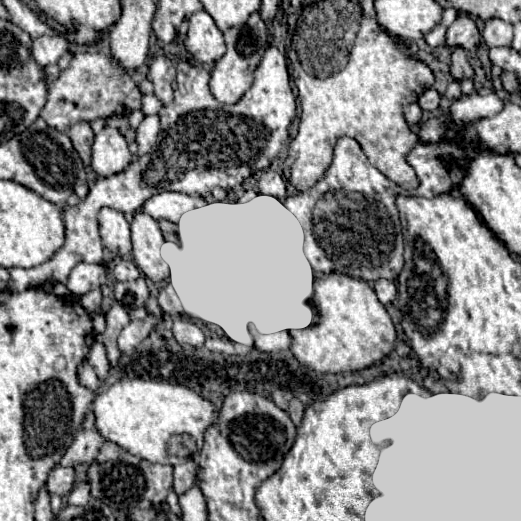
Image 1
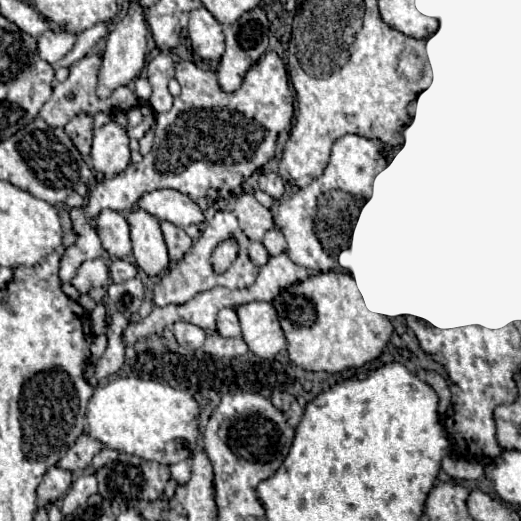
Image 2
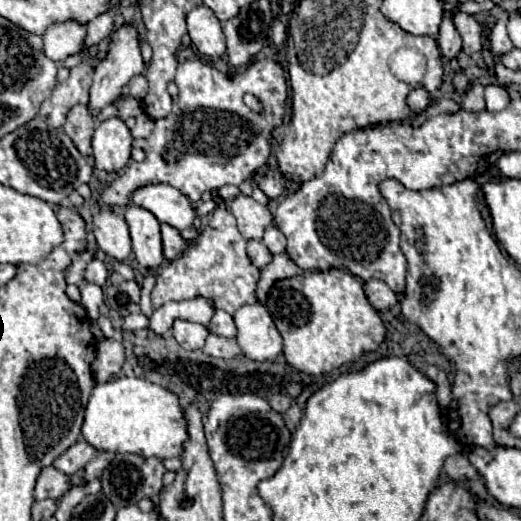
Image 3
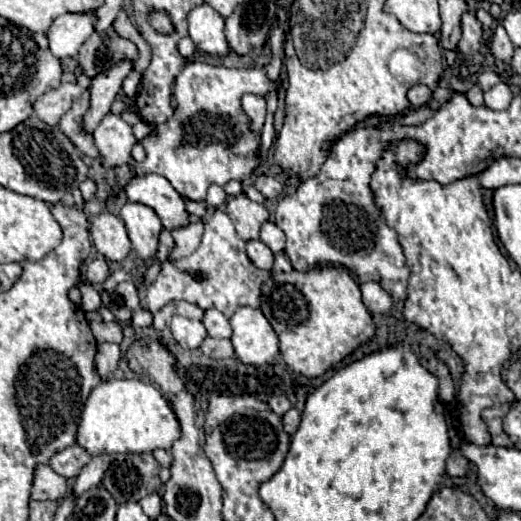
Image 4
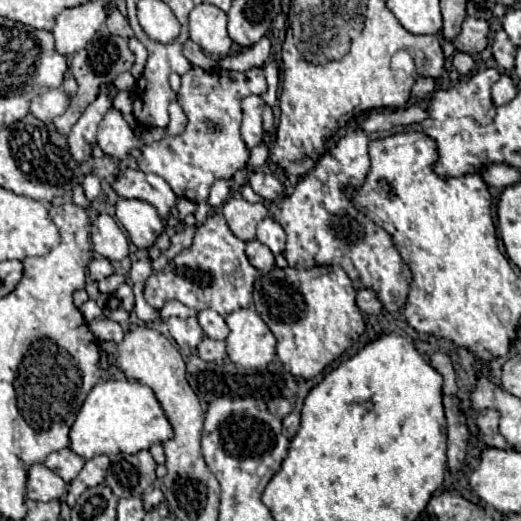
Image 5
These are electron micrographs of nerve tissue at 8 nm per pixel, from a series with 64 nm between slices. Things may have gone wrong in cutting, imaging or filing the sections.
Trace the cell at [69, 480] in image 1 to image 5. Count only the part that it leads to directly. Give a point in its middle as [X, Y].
[43, 485]

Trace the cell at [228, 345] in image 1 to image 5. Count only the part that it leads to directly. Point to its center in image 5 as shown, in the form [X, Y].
[210, 351]

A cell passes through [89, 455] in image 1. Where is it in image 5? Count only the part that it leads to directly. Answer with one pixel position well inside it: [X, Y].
[67, 465]

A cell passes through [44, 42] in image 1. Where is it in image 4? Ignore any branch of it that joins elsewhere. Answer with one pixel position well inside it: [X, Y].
[69, 32]

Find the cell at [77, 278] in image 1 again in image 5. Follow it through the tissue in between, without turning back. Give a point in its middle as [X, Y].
[99, 269]

